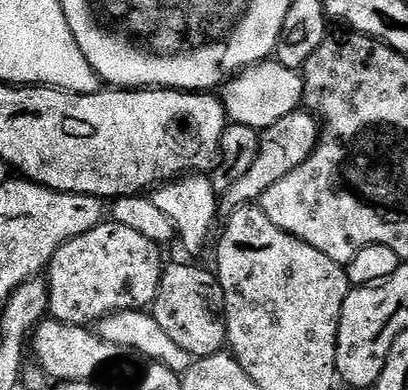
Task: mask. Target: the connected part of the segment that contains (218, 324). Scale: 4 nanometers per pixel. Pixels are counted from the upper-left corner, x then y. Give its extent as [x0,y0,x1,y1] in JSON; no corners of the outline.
[152,263,228,360]

